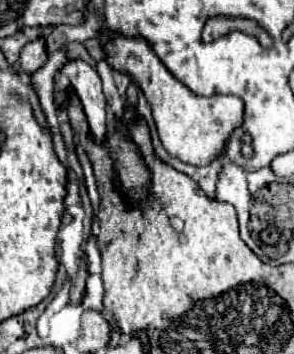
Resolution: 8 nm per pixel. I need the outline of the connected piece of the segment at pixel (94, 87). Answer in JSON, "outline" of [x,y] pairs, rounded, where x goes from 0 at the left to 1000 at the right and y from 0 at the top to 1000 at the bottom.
{"outline":[[[262,164],[228,169],[207,192],[207,209],[235,220],[255,266],[269,271],[323,395],[350,401],[364,379],[364,328],[357,328],[357,271],[344,260],[344,220],[330,198],[310,181]]]}

